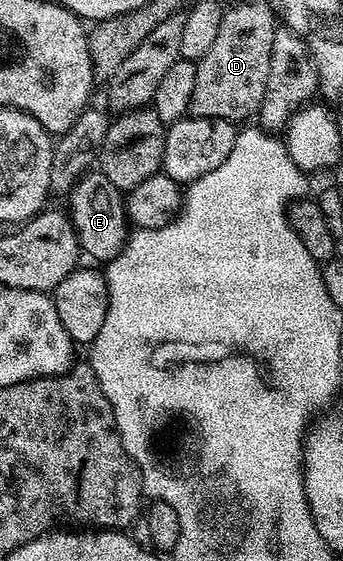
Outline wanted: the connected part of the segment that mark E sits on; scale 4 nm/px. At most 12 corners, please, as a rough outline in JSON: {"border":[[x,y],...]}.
{"border":[[98,172],[69,191],[84,255],[106,264],[129,237],[124,195]]}

